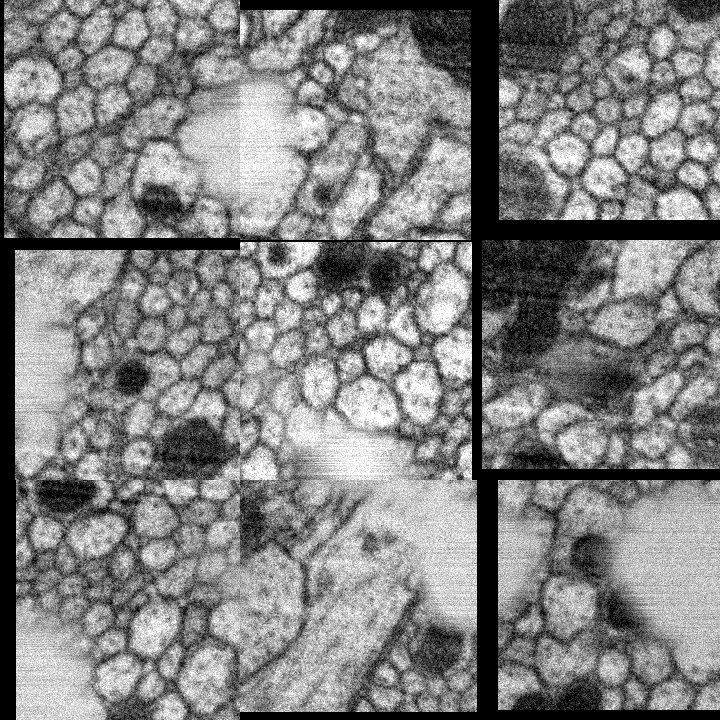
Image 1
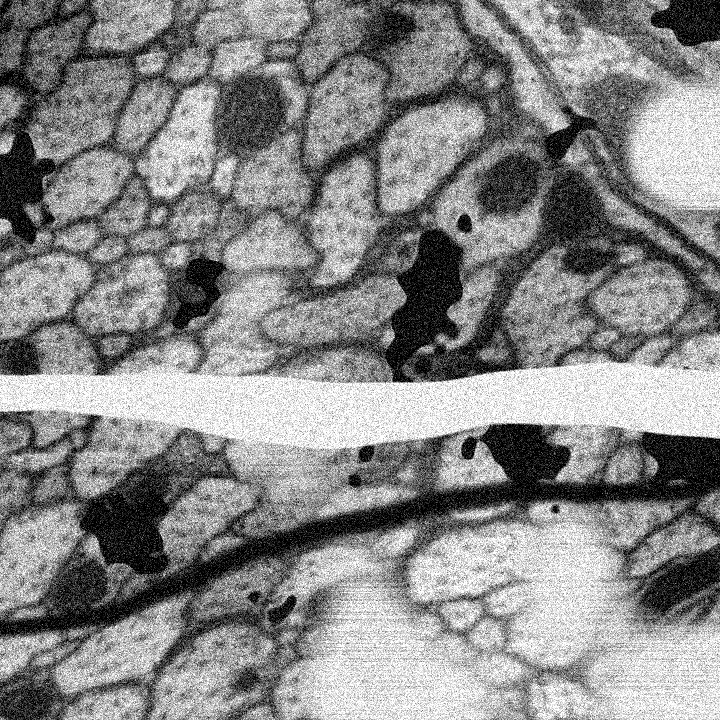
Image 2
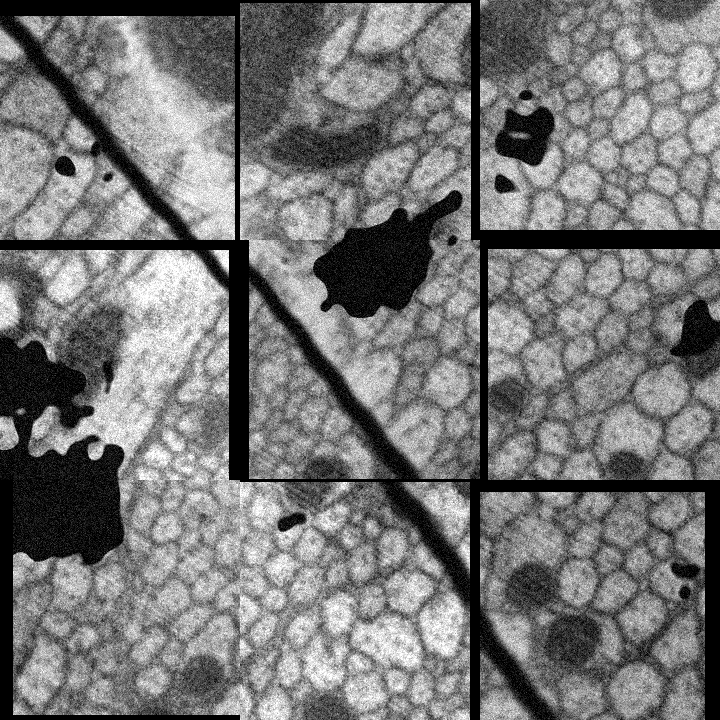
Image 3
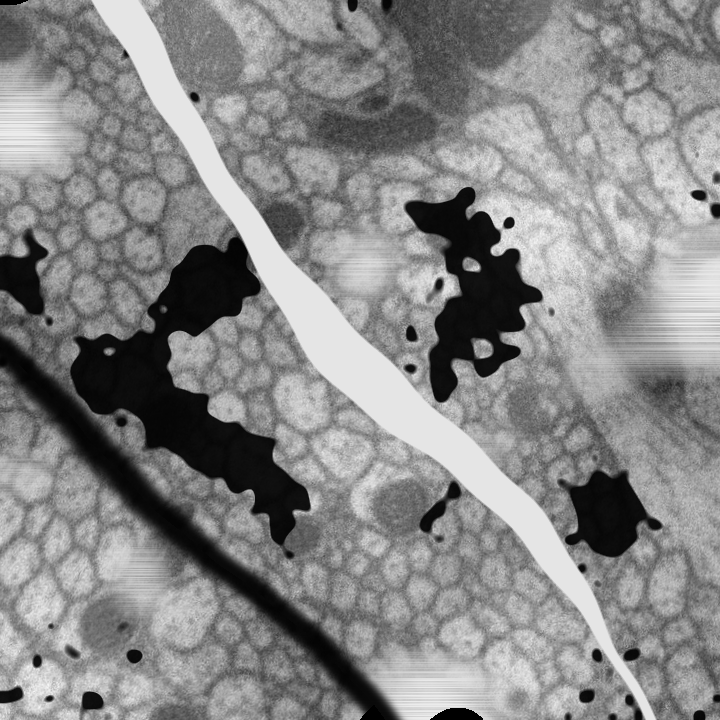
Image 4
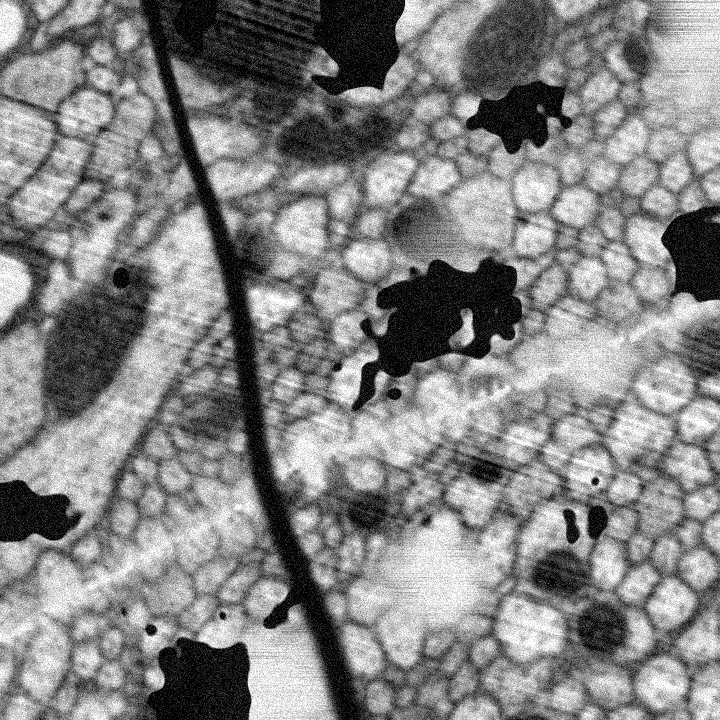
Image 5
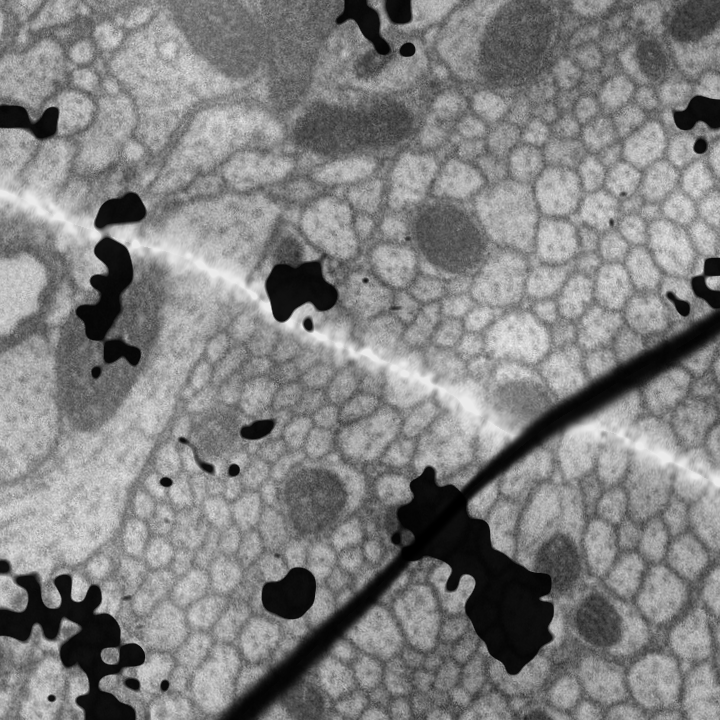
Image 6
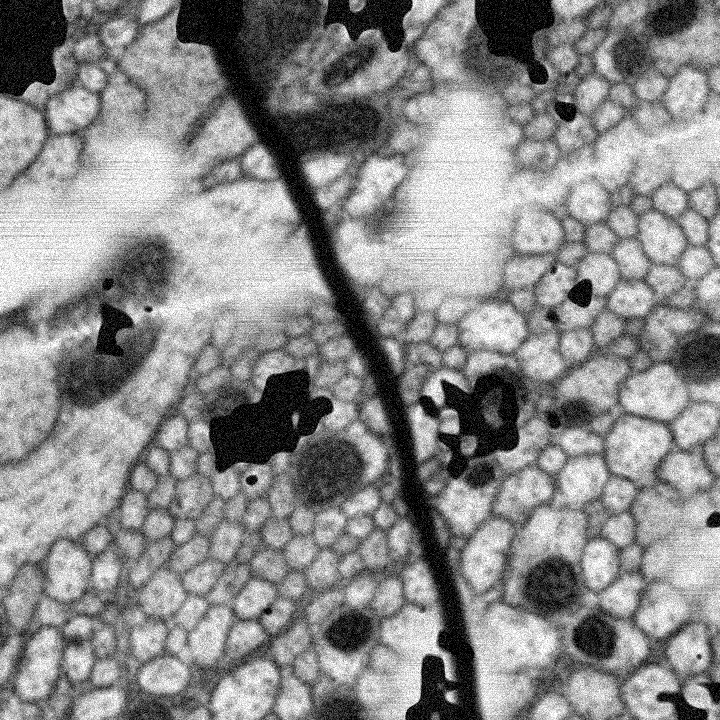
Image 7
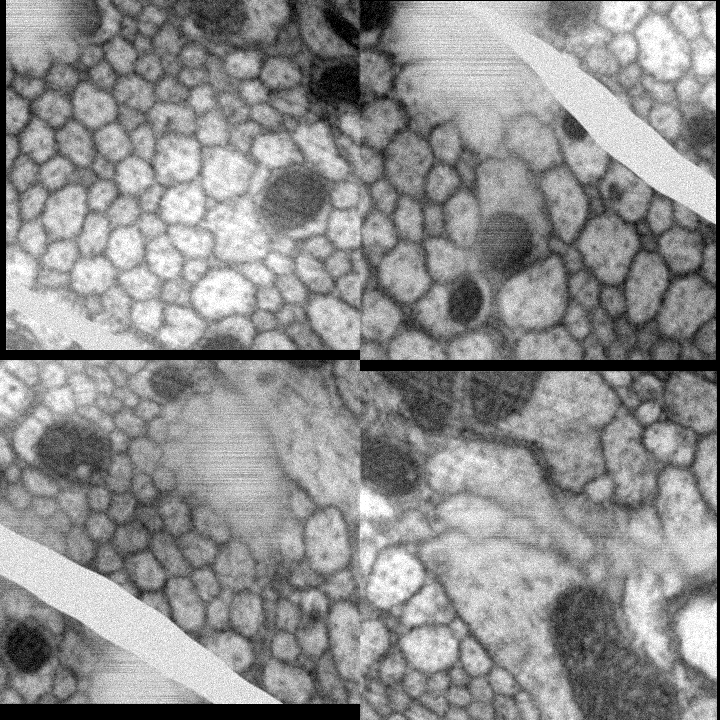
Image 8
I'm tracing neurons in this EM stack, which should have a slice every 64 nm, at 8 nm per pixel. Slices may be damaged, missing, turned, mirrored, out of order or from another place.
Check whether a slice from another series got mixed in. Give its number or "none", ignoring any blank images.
2

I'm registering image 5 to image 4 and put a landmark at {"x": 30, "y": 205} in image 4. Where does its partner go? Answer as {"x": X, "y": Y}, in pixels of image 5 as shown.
{"x": 648, "y": 189}

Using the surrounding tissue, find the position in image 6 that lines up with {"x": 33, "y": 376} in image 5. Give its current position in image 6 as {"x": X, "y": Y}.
{"x": 49, "y": 386}

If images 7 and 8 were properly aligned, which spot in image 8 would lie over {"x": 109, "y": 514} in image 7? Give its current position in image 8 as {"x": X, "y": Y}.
{"x": 288, "y": 478}

